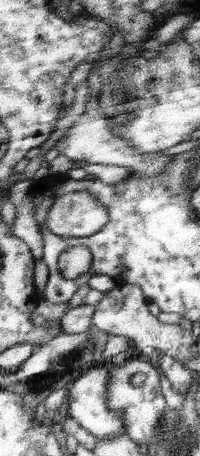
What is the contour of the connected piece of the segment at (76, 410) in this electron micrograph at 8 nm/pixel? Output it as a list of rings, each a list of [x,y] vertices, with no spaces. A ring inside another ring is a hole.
[[[102,363],[83,373],[67,386],[68,414],[78,422],[81,428],[85,428],[95,438],[112,438],[112,436],[120,434],[122,430],[125,431],[124,420],[117,413],[114,413],[107,404],[109,377],[107,365]]]

